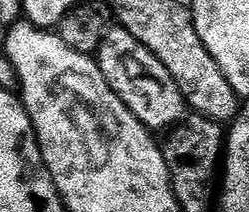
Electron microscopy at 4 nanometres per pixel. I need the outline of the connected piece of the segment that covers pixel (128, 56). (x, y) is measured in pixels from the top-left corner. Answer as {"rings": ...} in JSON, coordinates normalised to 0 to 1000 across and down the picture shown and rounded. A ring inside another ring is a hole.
{"rings":[[[474,118],[434,123],[390,245],[390,292],[422,382],[438,382],[438,420],[454,420],[454,439],[470,439],[470,458],[486,458],[486,476],[502,476],[502,495],[526,519],[534,552],[550,552],[550,571],[566,571],[566,590],[594,599],[606,623],[643,627],[639,618],[655,613],[667,623],[739,575],[759,509],[735,481],[731,420],[679,344],[679,325],[663,325],[663,307],[647,307],[647,288],[631,288],[631,269],[614,269],[614,250],[598,250],[598,231],[582,231],[582,212],[566,212],[566,193],[550,193],[550,175],[534,175],[534,156],[518,156]]]}

